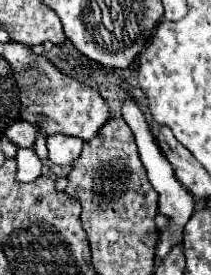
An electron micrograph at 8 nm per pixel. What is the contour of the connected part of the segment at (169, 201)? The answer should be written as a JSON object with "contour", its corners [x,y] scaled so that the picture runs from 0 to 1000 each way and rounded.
{"contour":[[[592,360],[583,389],[573,389],[573,411],[583,411],[592,447],[621,462],[630,491],[649,505],[668,585],[678,585],[687,622],[697,622],[697,651],[725,673],[725,687],[754,702],[754,782],[791,789],[791,825],[754,840],[763,855],[754,855],[754,884],[744,884],[744,913],[735,913],[744,935],[773,942],[820,905],[820,891],[848,891],[867,876],[867,825],[896,804],[896,789],[915,782],[915,709],[886,702],[886,687],[867,687],[867,673],[848,673],[801,585],[773,571],[773,556],[754,556],[754,535],[744,535],[744,520],[735,520],[735,505],[725,505],[725,491],[706,476],[706,447],[687,440],[687,425],[659,404],[649,375],[630,360]]]}

